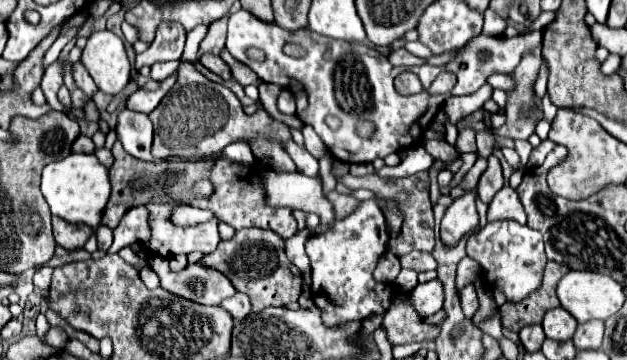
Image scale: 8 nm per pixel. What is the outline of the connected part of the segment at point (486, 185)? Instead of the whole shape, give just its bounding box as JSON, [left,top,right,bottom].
[477,154,503,204]

